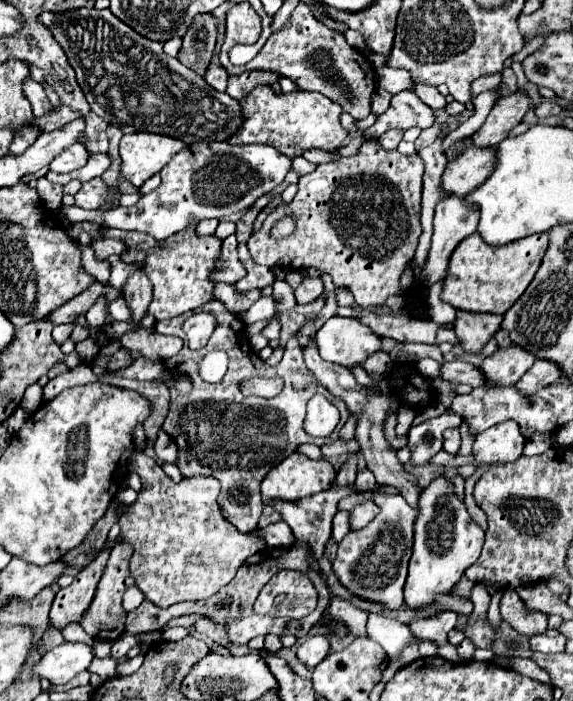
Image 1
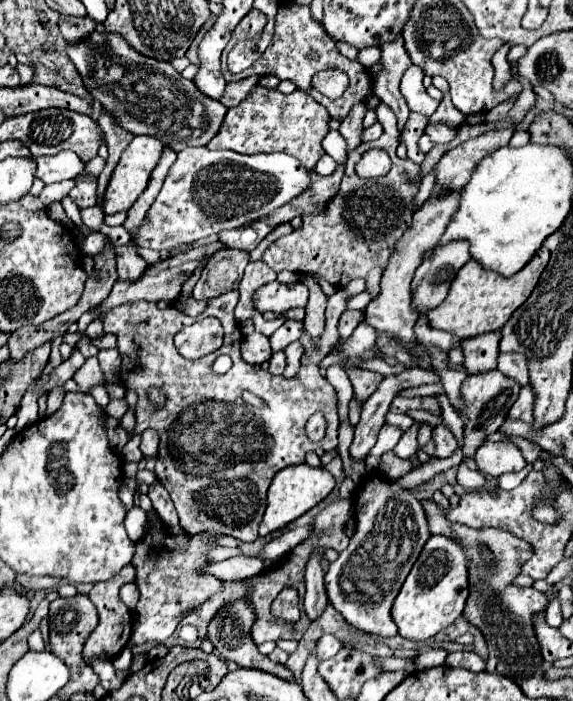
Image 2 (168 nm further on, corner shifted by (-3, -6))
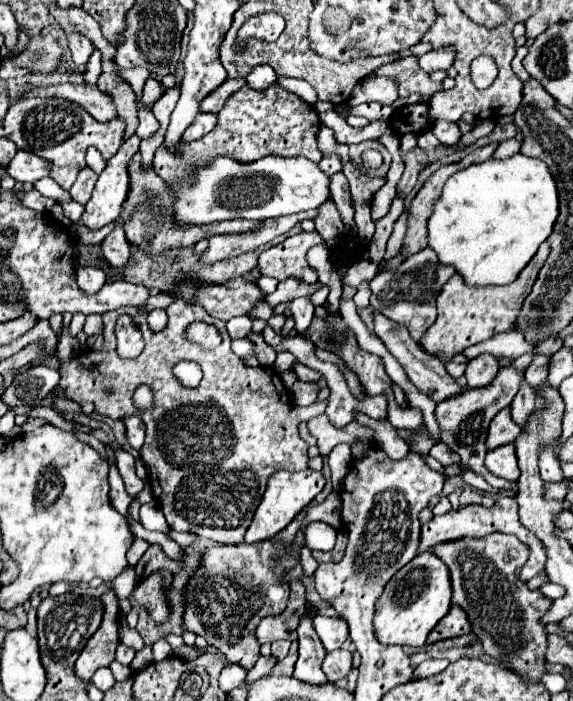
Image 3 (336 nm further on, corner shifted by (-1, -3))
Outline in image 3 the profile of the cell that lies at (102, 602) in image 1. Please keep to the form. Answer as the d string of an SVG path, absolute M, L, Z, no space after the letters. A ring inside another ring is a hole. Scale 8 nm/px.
M109 588L99 596L103 604L103 622L99 630L87 640L75 662L75 674L87 682L97 668L109 666L115 660L115 648L119 644L119 604L117 594Z

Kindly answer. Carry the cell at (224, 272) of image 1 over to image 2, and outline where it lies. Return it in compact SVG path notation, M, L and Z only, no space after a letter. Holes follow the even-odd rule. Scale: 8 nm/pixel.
M227 247L215 253L205 265L205 269L201 271L197 285L193 287L193 293L191 293L193 299L209 301L231 289L237 289L247 263L249 263L249 253L245 251Z

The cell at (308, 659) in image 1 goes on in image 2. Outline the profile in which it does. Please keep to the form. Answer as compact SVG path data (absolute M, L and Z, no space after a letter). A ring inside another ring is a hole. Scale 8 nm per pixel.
M323 635L319 641L317 641L317 657L321 661L325 659L331 659L337 655L337 651L341 649L341 641L335 637L335 635Z

